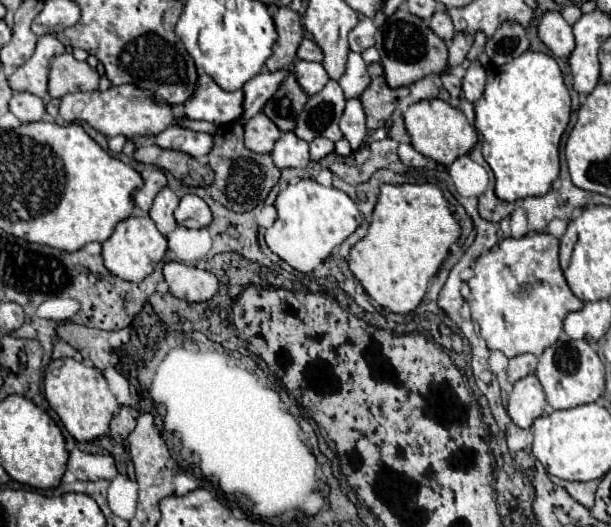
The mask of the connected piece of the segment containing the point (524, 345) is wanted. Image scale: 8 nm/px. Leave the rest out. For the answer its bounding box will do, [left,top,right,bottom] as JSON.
[467,232,583,358]

